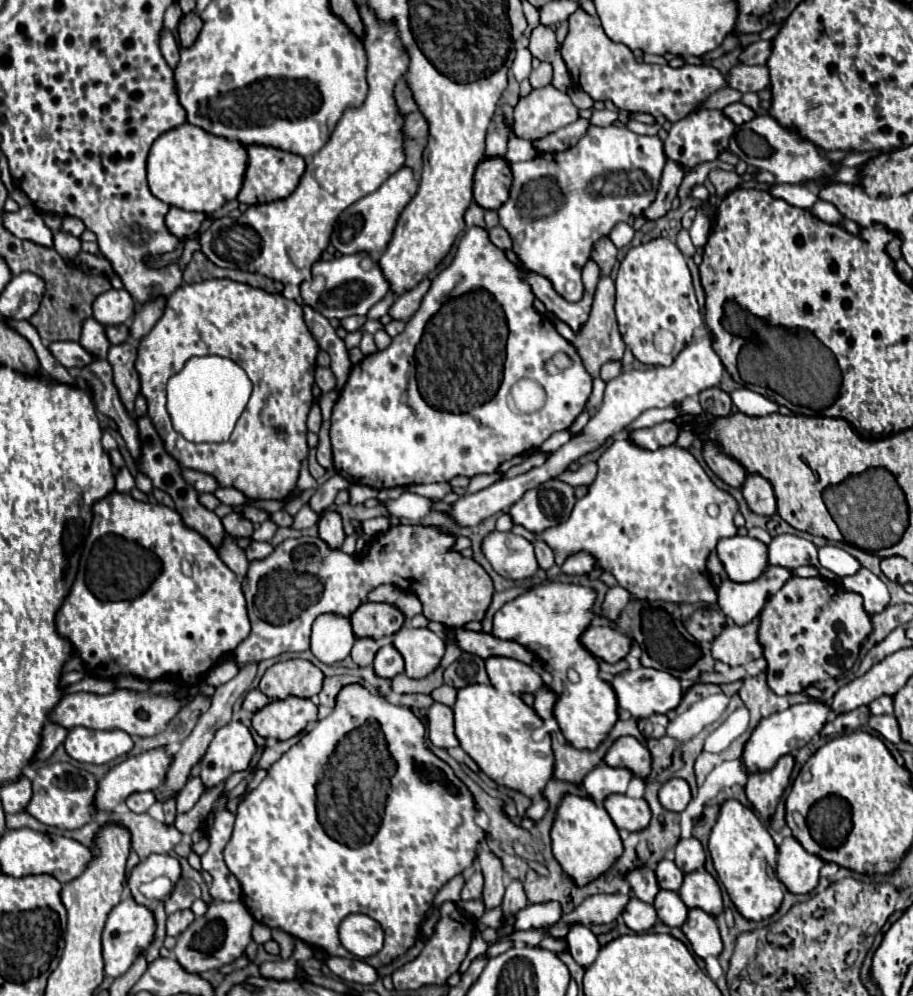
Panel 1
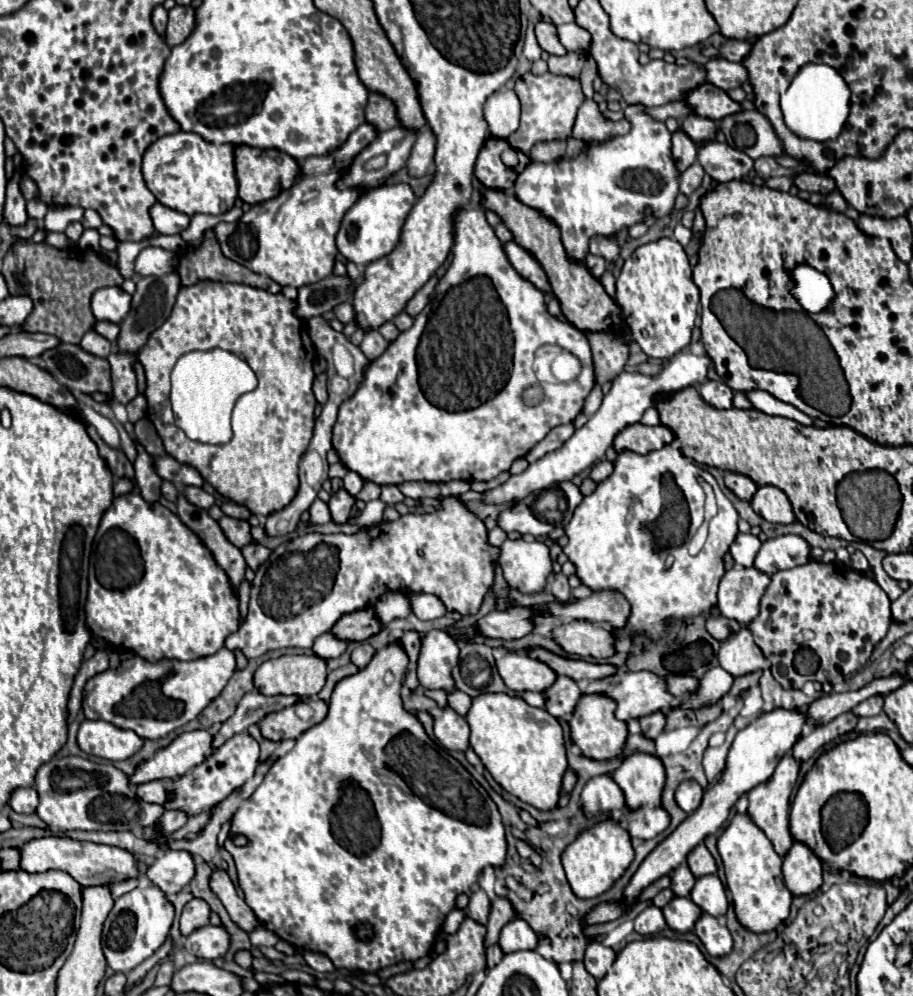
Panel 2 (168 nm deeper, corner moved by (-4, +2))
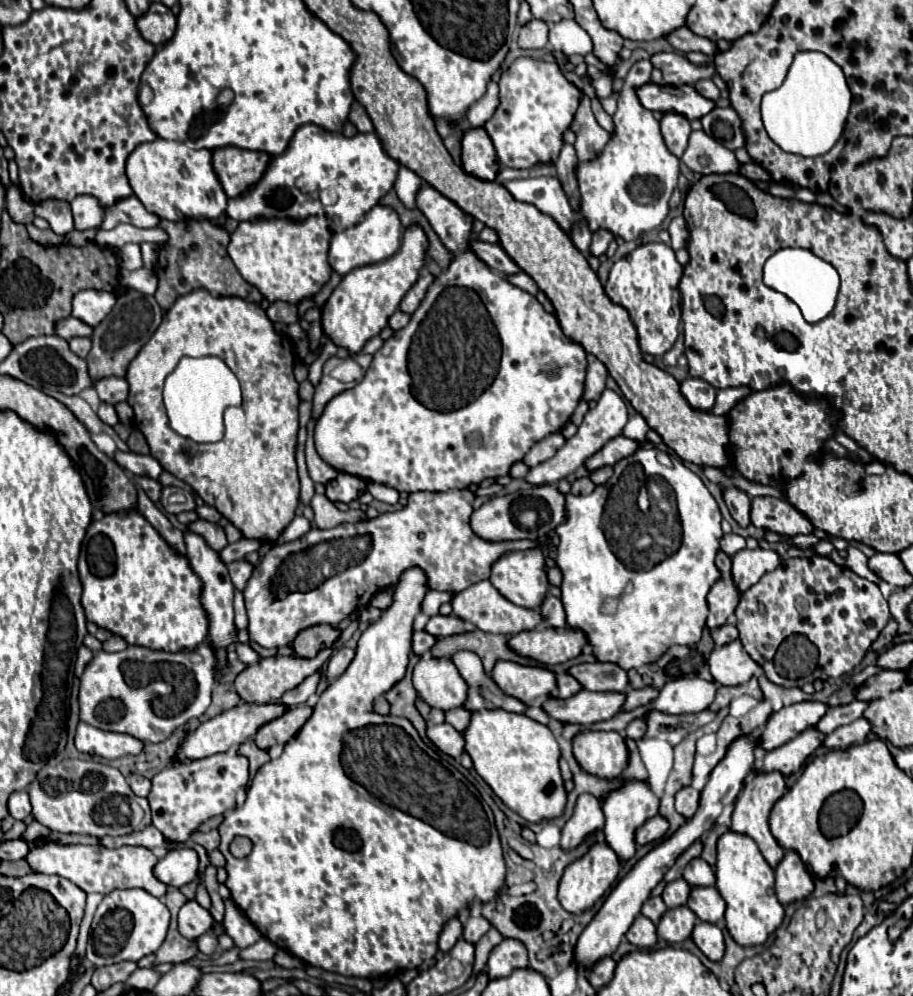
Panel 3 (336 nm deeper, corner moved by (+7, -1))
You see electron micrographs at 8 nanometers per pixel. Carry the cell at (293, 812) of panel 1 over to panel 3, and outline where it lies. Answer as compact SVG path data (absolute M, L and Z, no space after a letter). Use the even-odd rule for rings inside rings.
M411 567L401 573L397 587L393 587L391 605L359 637L355 657L347 671L321 693L313 715L299 735L285 745L283 755L271 759L257 771L247 791L245 805L231 809L221 823L221 853L227 859L225 869L229 875L227 887L251 923L283 951L293 953L313 967L347 977L377 979L431 963L439 951L437 939L443 925L457 917L463 907L475 901L489 903L489 899L495 899L505 883L505 859L493 812L483 800L469 797L469 790L474 795L480 793L460 772L455 771L453 777L445 769L445 783L457 783L457 839L451 839L421 819L413 819L381 803L343 771L345 767L397 767L397 763L413 763L413 759L432 758L441 762L438 752L423 742L409 720L377 715L371 709L373 701L405 675L411 653L413 619L421 611L421 601L427 591L427 575L421 567ZM237 835L253 841L253 851L245 859L231 859L229 843Z

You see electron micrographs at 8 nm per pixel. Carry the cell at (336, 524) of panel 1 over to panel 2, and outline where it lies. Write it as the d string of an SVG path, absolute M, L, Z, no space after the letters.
M344 488L338 490L336 494L332 494L332 498L328 502L328 508L330 508L330 514L332 514L332 522L346 524L348 518L350 518L350 510L352 510L354 502L356 502L356 498L350 496Z

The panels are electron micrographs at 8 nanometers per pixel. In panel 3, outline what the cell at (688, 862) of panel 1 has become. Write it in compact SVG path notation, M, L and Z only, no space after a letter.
M701 857L693 859L683 873L683 879L691 885L691 887L713 887L715 885L715 871L711 869L711 865L707 861L703 861Z

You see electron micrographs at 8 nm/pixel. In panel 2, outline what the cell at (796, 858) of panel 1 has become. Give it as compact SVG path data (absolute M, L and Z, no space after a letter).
M804 842L792 844L784 856L782 872L784 884L794 896L812 894L822 886L822 862Z

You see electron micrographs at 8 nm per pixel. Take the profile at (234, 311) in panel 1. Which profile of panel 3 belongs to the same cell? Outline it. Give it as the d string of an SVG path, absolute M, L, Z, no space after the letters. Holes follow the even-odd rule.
M193 291L175 301L175 305L163 315L163 323L153 333L153 337L143 345L139 355L129 365L125 379L131 385L127 403L133 409L133 423L147 439L151 455L161 463L161 467L173 473L177 479L193 487L193 491L211 507L215 507L223 517L227 517L247 539L265 539L265 543L275 543L285 527L293 521L295 509L299 505L299 477L295 465L295 443L299 429L299 383L293 377L293 341L285 335L277 335L273 323L265 311L247 303L239 297L219 297L213 291ZM181 357L219 357L235 373L241 383L243 403L241 407L229 409L225 437L217 443L193 443L177 435L169 427L169 419L163 405L163 381L177 367Z

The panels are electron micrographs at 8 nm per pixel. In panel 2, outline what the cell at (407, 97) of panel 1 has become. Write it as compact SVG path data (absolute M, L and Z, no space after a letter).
M372 92L368 96L368 106L366 106L366 120L370 124L374 124L378 130L390 130L390 128L396 128L400 124L400 118L398 118L398 110L396 110L396 104L378 94L378 92Z

